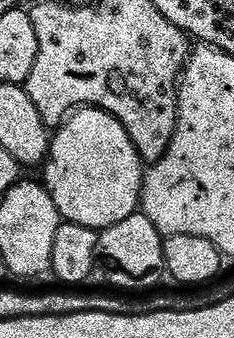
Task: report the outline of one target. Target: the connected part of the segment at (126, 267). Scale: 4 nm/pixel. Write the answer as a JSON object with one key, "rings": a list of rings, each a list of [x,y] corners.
{"rings":[[[142,214],[126,218],[114,226],[103,229],[98,235],[96,254],[99,267],[104,268],[108,280],[116,290],[152,290],[160,279],[165,279],[164,241],[159,230]]]}

